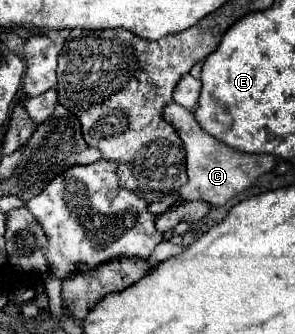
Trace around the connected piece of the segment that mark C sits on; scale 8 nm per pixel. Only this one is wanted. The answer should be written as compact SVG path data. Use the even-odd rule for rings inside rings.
M171 102L165 110L163 110L163 118L169 120L179 138L183 140L185 146L185 162L187 162L187 184L171 196L165 196L161 202L151 202L149 204L149 212L153 214L161 214L165 210L169 210L177 200L203 200L211 206L223 206L227 200L231 200L235 194L243 192L245 188L249 188L261 174L265 174L277 160L275 156L269 154L241 154L229 146L225 146L223 142L215 140L213 136L209 136L199 122L195 120L195 114L187 108L181 108L179 104Z

